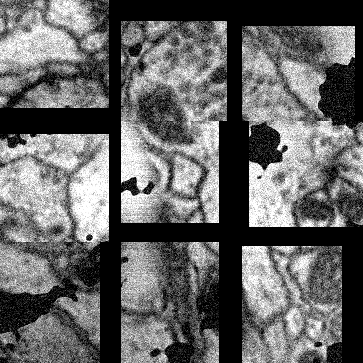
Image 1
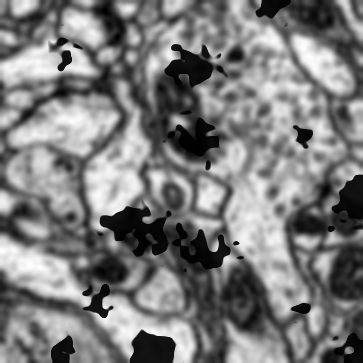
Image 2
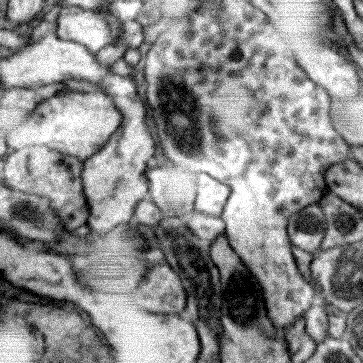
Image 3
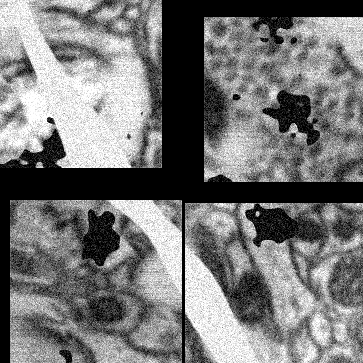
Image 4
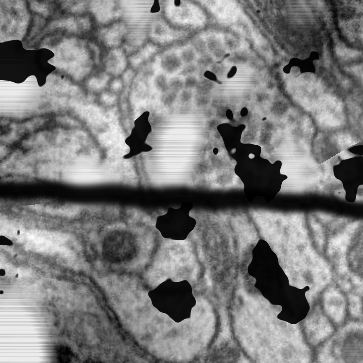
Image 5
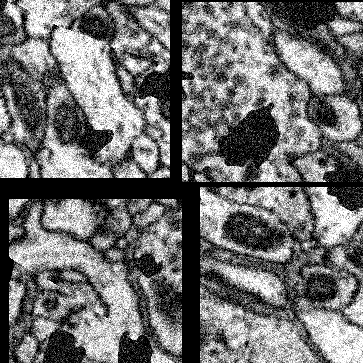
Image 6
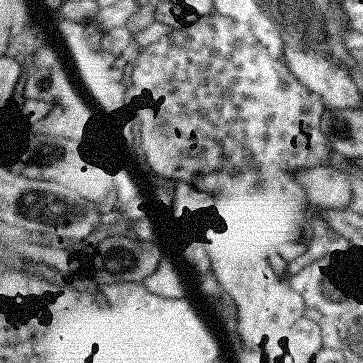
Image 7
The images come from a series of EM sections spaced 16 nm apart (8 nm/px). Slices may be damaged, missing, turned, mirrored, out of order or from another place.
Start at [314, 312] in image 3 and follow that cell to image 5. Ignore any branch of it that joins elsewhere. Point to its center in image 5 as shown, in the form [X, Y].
[334, 303]

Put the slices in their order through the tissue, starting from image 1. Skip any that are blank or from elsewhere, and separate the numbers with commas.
1, 2, 3, 4, 5, 6, 7

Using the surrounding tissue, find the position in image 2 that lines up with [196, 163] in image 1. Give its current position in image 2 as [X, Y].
[219, 183]

